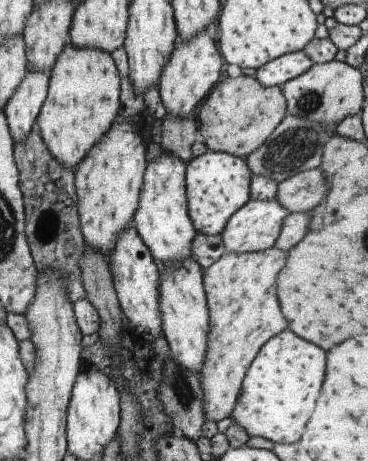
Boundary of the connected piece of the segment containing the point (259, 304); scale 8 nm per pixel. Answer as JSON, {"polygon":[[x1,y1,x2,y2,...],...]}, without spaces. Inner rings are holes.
{"polygon":[[276,247,248,254,224,253,206,269,204,285,209,302,209,344,199,379,204,393,206,420,231,417,242,383,260,348,288,328,276,296,276,276,288,254]]}

